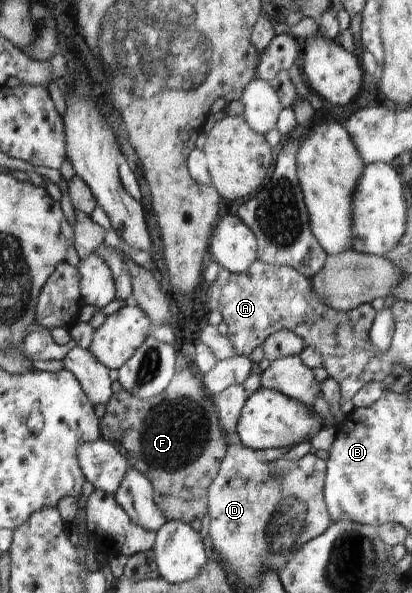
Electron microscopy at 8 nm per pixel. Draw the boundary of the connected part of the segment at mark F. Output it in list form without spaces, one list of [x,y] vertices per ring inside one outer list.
[[[177,352],[177,363],[175,368],[175,373],[173,379],[169,382],[169,385],[159,394],[155,395],[148,400],[142,400],[136,398],[134,395],[127,393],[125,390],[119,391],[119,393],[114,393],[111,396],[111,399],[106,403],[106,410],[104,412],[104,416],[100,420],[100,432],[101,439],[109,438],[113,444],[121,445],[123,449],[125,449],[125,453],[127,453],[126,458],[128,459],[129,465],[131,468],[139,470],[139,473],[147,476],[147,479],[151,482],[151,485],[154,489],[154,500],[155,503],[160,507],[160,510],[163,512],[163,515],[166,519],[169,520],[179,520],[183,523],[189,524],[196,517],[200,519],[208,513],[208,487],[211,485],[213,479],[217,475],[217,472],[220,468],[220,463],[222,459],[226,456],[228,440],[225,441],[223,439],[223,435],[225,435],[219,418],[218,411],[214,405],[213,398],[205,391],[204,385],[202,384],[193,373],[191,373],[191,369],[189,369],[189,363],[185,361],[185,357],[181,353]]]

